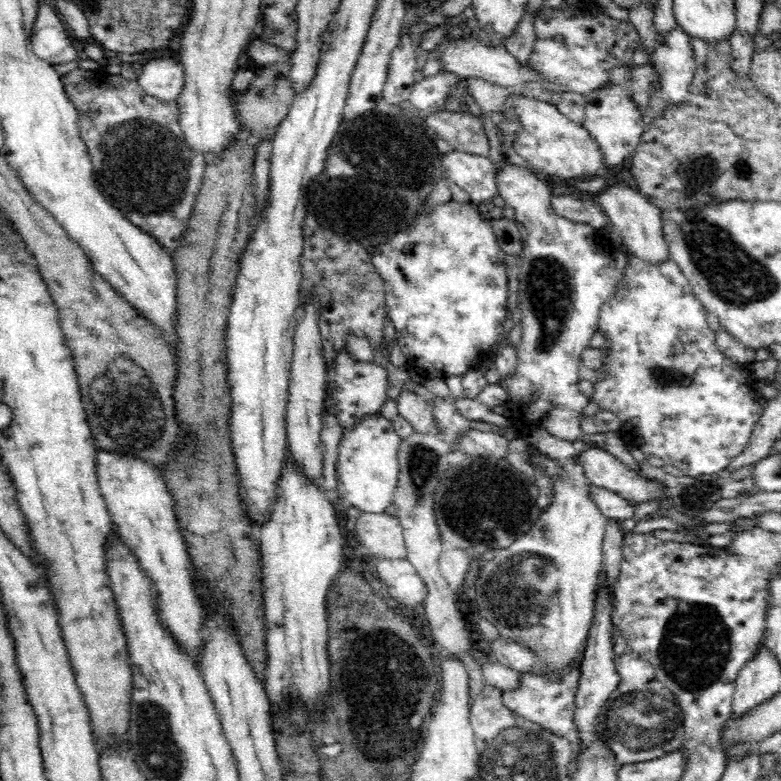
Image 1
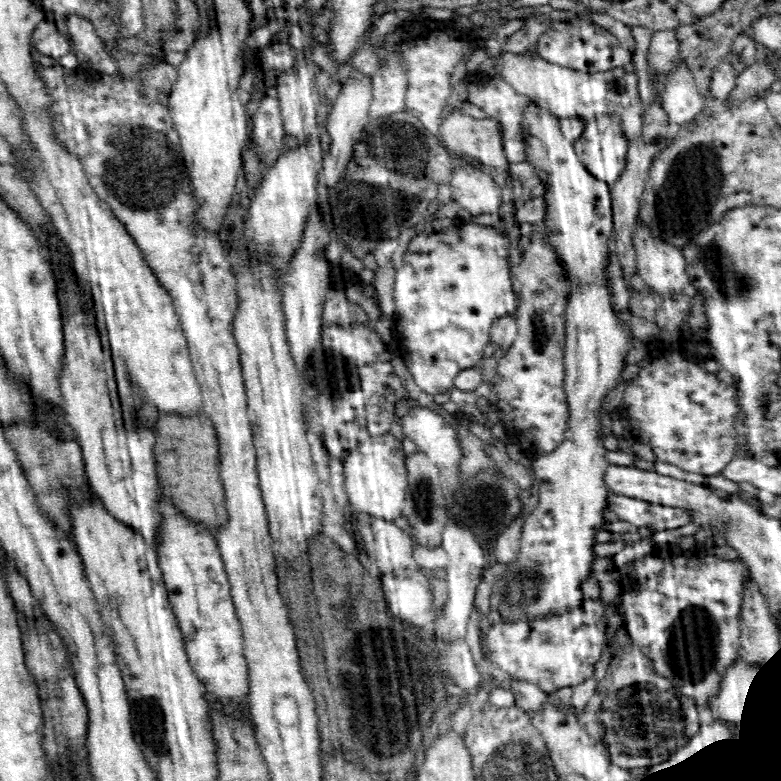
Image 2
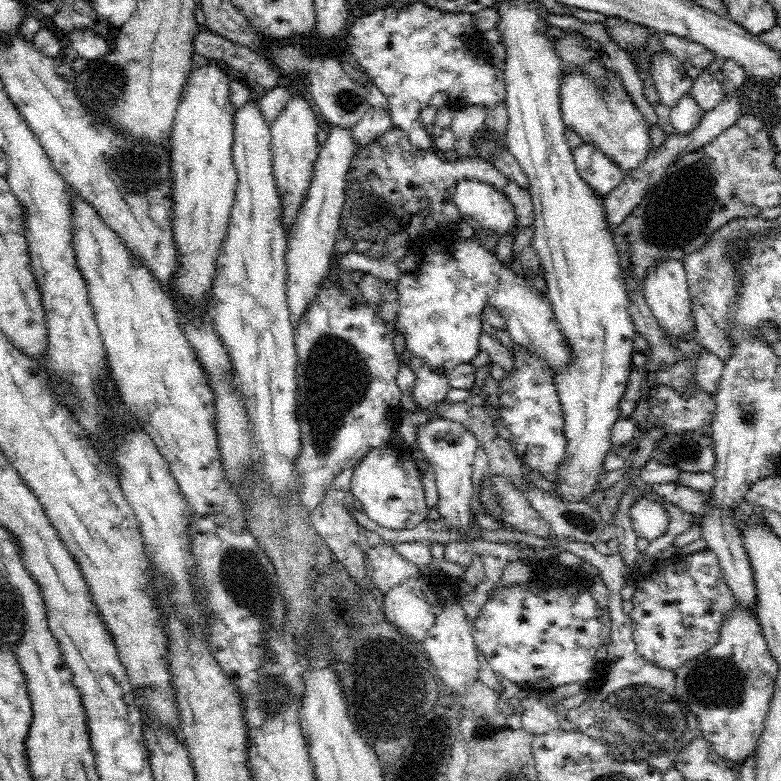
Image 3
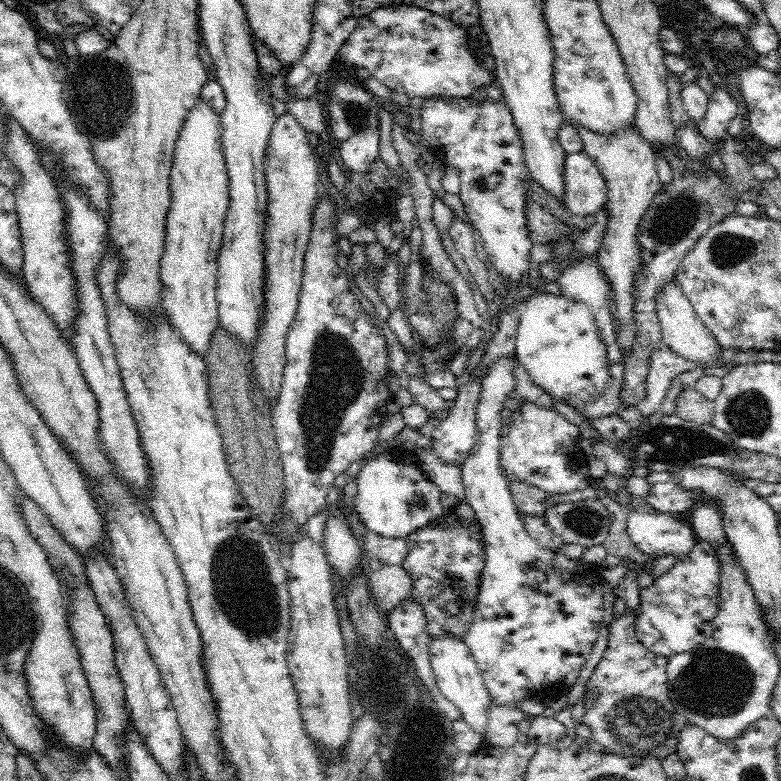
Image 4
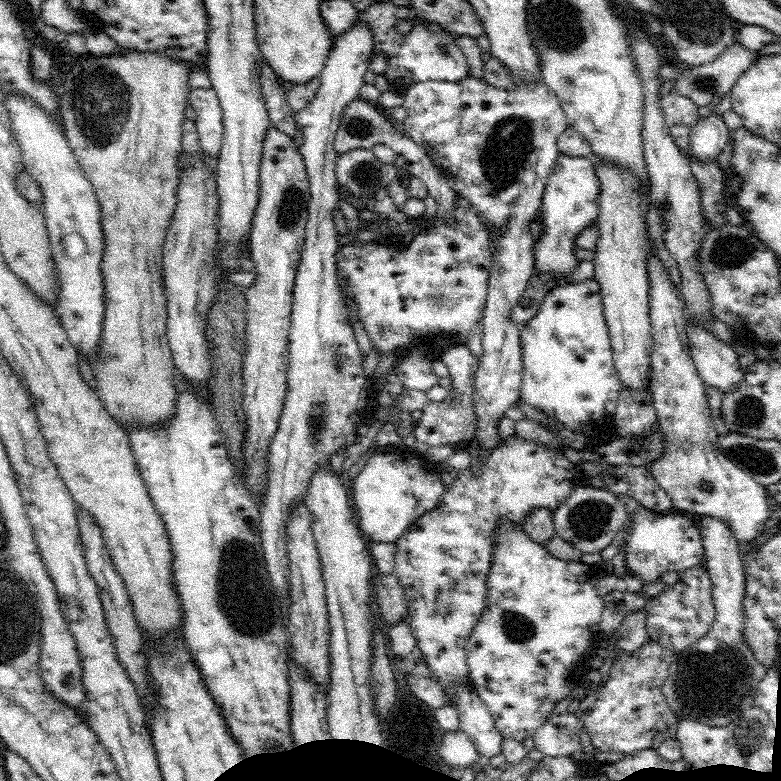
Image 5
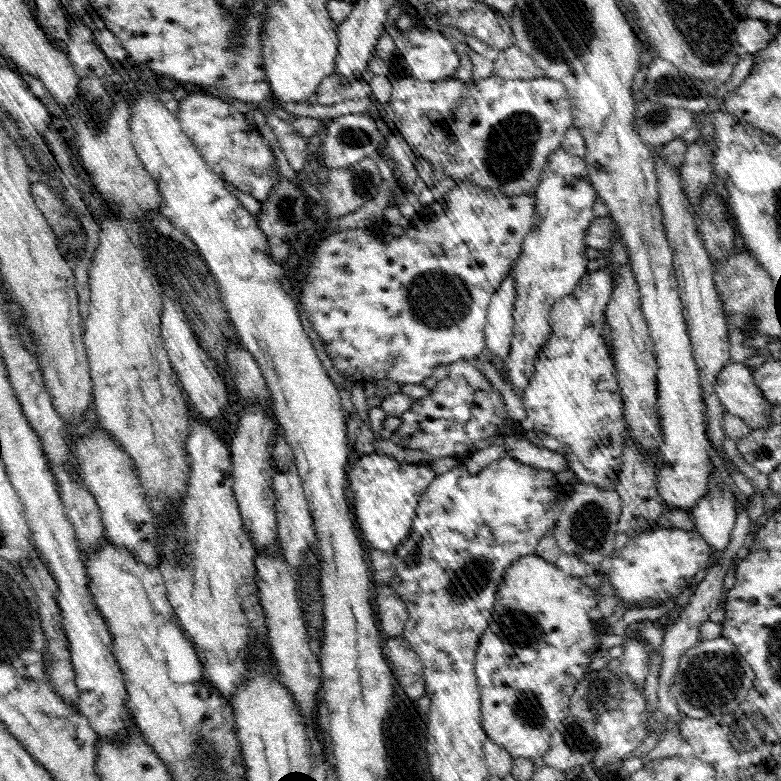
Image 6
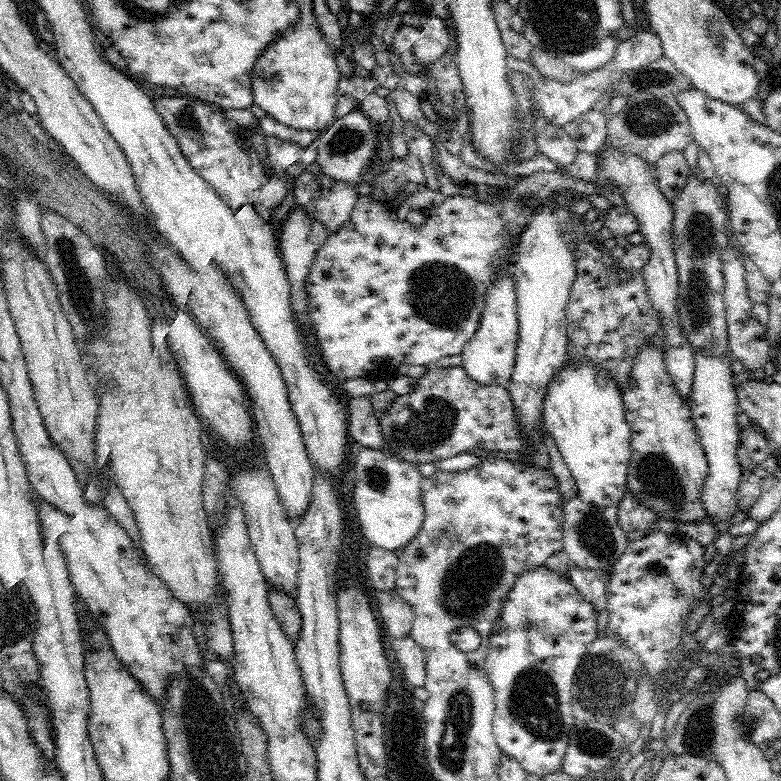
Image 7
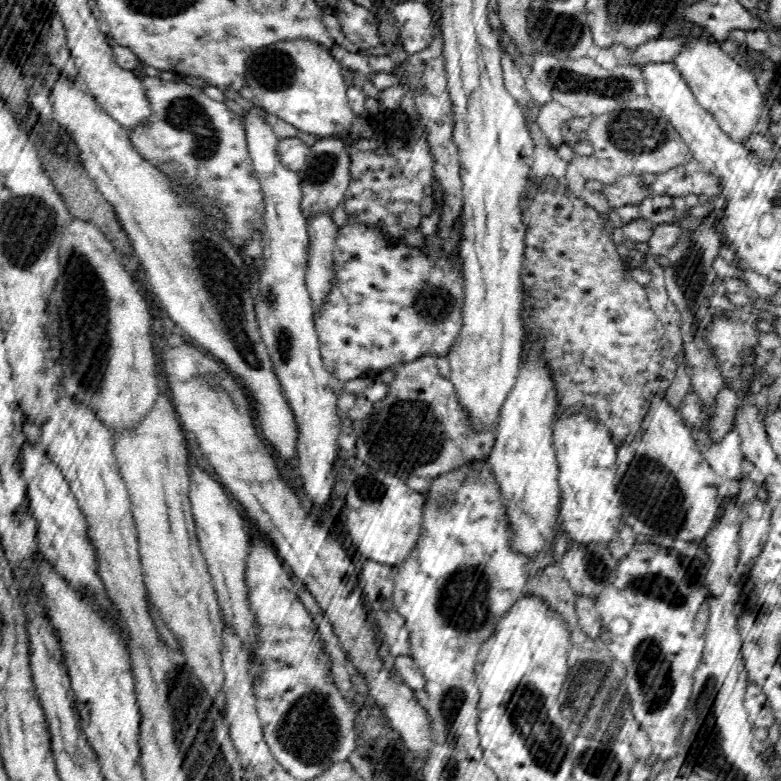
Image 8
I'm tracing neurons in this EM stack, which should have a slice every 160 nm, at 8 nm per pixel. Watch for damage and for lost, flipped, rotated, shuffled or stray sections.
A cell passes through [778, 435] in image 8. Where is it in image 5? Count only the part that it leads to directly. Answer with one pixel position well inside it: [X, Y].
[718, 363]

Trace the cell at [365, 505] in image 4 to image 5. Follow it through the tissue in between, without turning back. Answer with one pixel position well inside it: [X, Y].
[398, 486]

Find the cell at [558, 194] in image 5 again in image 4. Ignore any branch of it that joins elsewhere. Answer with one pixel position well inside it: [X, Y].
[585, 188]

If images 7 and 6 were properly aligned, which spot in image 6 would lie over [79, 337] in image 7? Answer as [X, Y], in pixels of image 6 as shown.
[85, 329]

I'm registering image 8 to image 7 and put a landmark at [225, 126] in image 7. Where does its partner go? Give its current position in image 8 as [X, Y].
[231, 118]

